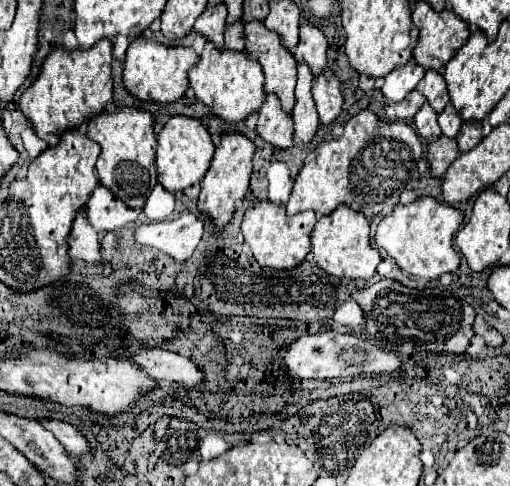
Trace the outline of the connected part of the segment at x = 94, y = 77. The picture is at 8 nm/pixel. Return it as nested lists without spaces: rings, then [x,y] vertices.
[[[100,41],[94,49],[74,49],[68,51],[64,47],[56,47],[42,63],[42,69],[34,83],[22,93],[20,109],[32,121],[38,137],[42,137],[48,145],[56,145],[60,135],[68,129],[78,127],[84,119],[94,113],[100,113],[112,101],[112,41]]]

